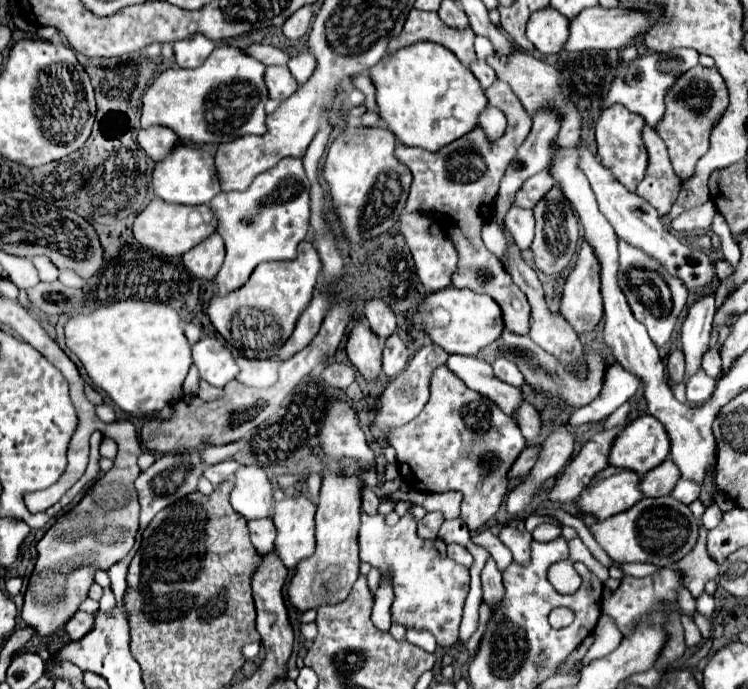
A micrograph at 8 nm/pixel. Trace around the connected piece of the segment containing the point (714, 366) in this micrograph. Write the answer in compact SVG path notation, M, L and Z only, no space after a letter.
M714 348L706 352L706 356L702 360L702 368L706 370L708 376L712 376L712 378L718 376L718 372L720 372L720 356L718 356L718 352Z

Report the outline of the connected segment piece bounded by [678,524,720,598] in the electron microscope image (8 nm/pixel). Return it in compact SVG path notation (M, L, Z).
M700 524L700 536L694 550L684 560L678 562L678 568L684 572L686 588L694 598L698 598L704 592L704 584L708 580L714 580L718 576L718 568L720 568L716 562L712 562L712 558L706 552L706 546L704 546L706 534L708 534L708 528Z

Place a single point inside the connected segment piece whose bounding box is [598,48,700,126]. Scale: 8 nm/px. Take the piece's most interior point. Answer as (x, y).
(640, 87)

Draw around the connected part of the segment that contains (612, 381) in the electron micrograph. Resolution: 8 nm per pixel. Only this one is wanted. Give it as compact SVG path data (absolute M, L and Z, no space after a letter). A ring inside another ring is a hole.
M615 363L608 366L606 380L604 380L602 392L598 394L596 402L584 406L582 410L576 410L570 416L570 422L582 424L582 422L590 422L590 420L604 420L618 406L628 402L628 398L634 396L638 386L640 386L640 380L634 378L632 374L628 374L620 364Z

